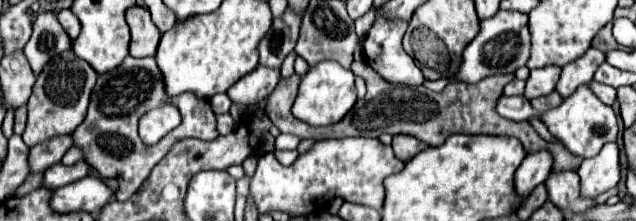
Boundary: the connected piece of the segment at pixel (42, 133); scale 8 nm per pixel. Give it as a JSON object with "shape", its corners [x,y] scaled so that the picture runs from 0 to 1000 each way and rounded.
{"shape":[[[115,222],[86,249],[61,330],[58,376],[52,394],[52,430],[42,457],[46,529],[36,602],[39,656],[52,665],[55,647],[68,647],[80,620],[115,602],[118,575],[124,575],[124,557],[134,538],[140,430],[149,394],[149,367],[153,367],[149,312],[137,276],[124,267]]]}

